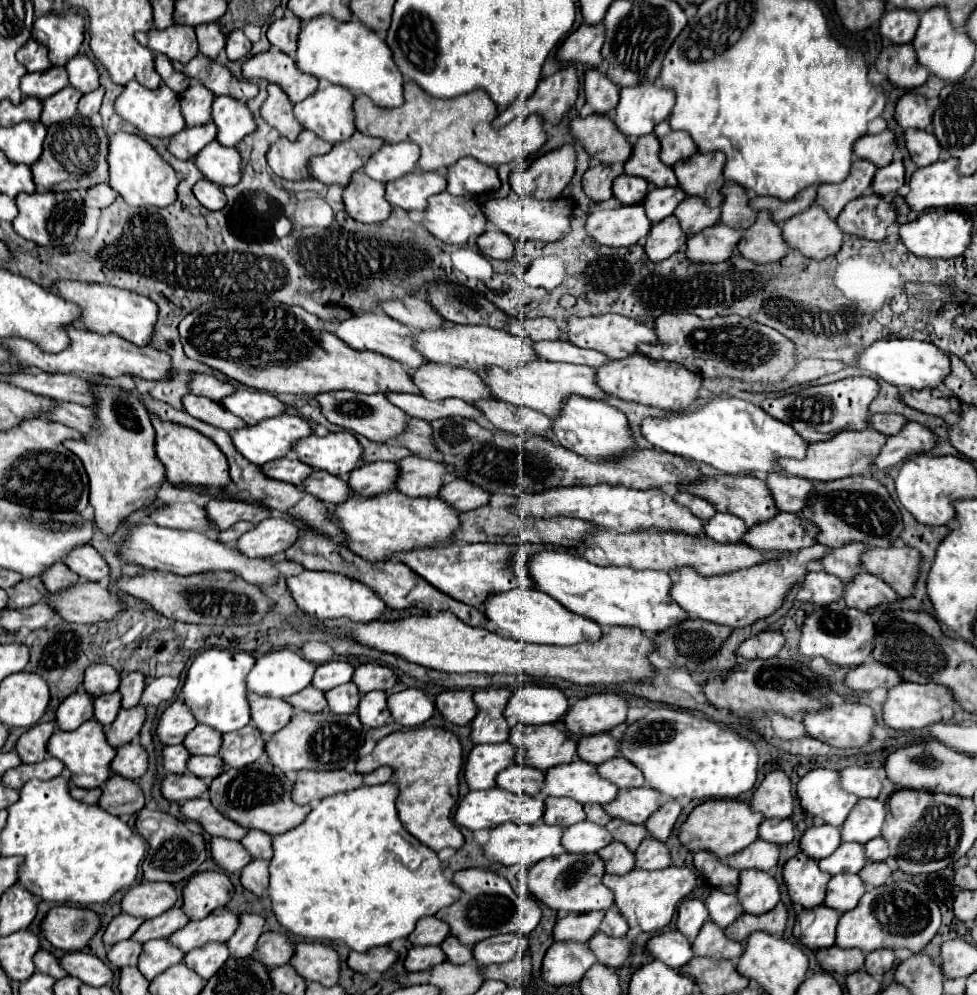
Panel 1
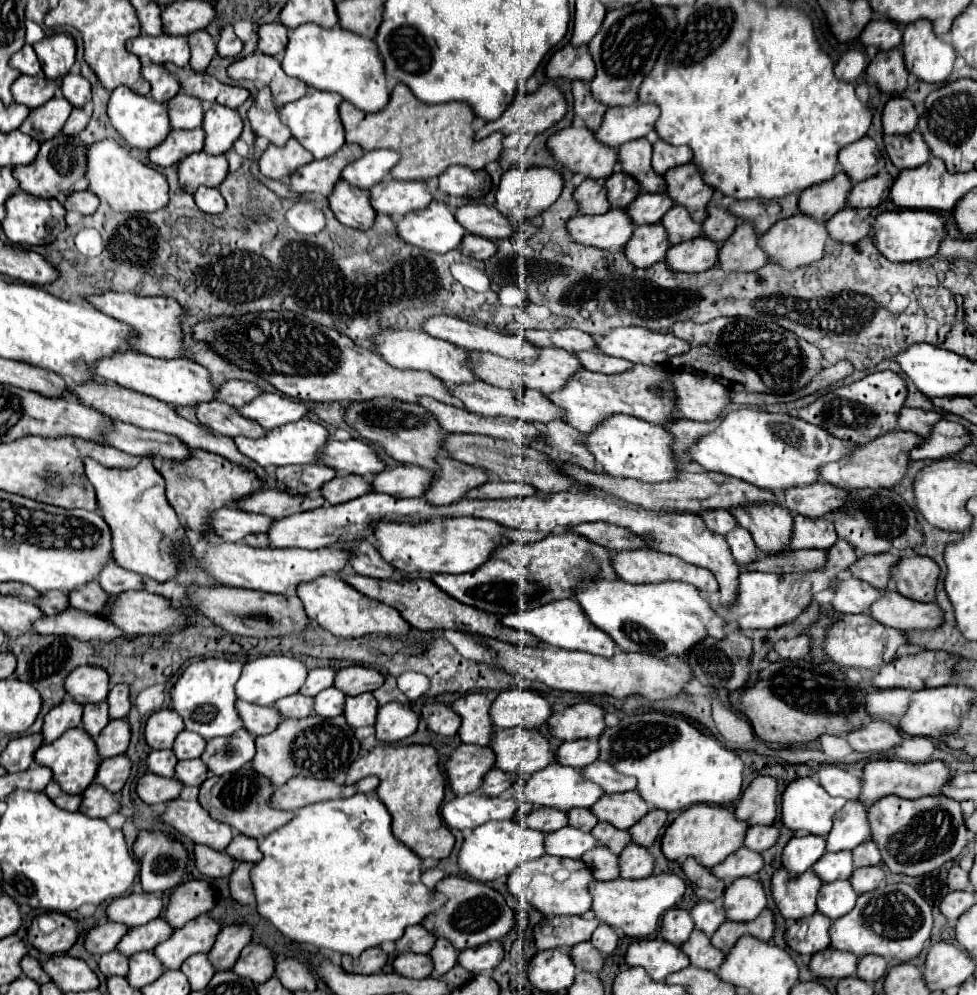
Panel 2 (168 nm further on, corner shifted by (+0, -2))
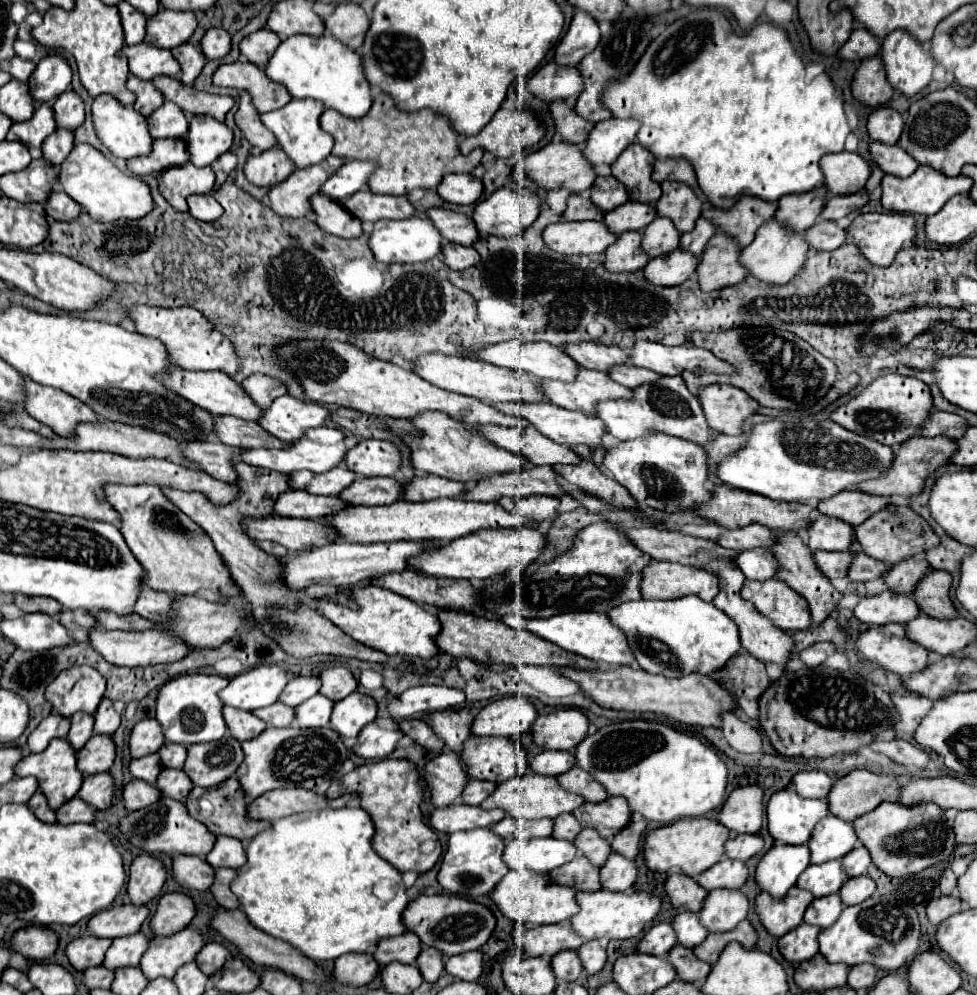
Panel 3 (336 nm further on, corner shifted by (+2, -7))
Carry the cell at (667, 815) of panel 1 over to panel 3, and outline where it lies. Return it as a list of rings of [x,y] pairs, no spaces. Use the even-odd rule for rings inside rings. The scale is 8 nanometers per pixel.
[[[646,821],[628,823],[614,839],[612,839],[612,851],[620,853],[626,859],[634,859],[640,851],[640,835],[646,827]]]

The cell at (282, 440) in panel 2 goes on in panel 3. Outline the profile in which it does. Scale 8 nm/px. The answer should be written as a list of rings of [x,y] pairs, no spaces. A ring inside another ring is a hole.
[[[318,427],[318,429],[308,429],[304,433],[304,437],[296,443],[292,443],[290,449],[248,449],[242,455],[242,461],[254,467],[264,467],[264,469],[272,469],[272,471],[280,471],[280,473],[294,473],[294,471],[312,471],[312,473],[326,473],[334,467],[338,467],[346,453],[348,447],[344,445],[346,435],[336,429],[336,427]]]

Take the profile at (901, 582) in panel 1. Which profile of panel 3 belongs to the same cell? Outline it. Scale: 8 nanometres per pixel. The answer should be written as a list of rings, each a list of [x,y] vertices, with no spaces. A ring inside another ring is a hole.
[[[930,571],[916,587],[914,599],[918,607],[938,619],[954,619],[960,617],[952,599],[950,599],[950,585],[952,585],[952,575],[948,571]]]

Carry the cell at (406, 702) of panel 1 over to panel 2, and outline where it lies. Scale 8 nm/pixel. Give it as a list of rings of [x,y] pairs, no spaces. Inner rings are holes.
[[[388,702],[378,708],[376,720],[376,738],[380,742],[398,742],[416,732],[420,716],[408,706],[400,702]]]

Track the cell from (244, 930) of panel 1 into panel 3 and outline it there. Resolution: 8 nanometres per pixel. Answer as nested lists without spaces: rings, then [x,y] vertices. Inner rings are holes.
[[[208,943],[202,947],[202,951],[196,955],[196,965],[204,975],[212,975],[214,971],[218,971],[226,959],[228,959],[230,951],[220,945],[220,943]]]

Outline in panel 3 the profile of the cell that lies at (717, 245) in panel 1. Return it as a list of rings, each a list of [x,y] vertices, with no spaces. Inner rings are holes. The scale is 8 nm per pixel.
[[[676,249],[668,255],[650,259],[642,271],[644,271],[646,281],[654,285],[670,287],[670,285],[680,285],[686,279],[690,279],[696,271],[696,265],[698,265],[698,257],[688,255],[688,251]]]

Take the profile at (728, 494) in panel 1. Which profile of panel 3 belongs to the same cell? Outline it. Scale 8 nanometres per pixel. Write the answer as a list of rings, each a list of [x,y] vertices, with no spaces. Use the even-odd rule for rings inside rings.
[[[776,531],[776,533],[782,537],[780,543],[772,547],[772,553],[780,561],[778,579],[788,583],[796,593],[800,593],[808,601],[808,607],[810,607],[810,613],[812,613],[812,621],[814,621],[814,625],[820,625],[838,607],[838,603],[842,599],[842,593],[832,587],[830,579],[826,579],[822,575],[822,571],[818,571],[818,565],[812,559],[812,551],[802,543],[798,533],[782,533],[782,531]]]

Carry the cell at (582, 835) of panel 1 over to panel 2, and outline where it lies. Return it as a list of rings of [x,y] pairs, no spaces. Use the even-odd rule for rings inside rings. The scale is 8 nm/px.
[[[564,826],[556,832],[546,834],[546,850],[550,856],[558,858],[582,858],[588,850],[596,848],[598,842],[590,832]]]

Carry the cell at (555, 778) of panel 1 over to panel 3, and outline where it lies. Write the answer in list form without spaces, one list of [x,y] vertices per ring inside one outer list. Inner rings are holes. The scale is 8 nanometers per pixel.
[[[518,775],[506,783],[500,783],[494,793],[490,795],[490,799],[486,799],[486,803],[480,803],[482,809],[504,809],[508,815],[512,815],[514,819],[554,819],[562,813],[572,813],[574,809],[578,809],[584,803],[582,797],[564,791],[556,779],[552,777],[544,777],[544,775]]]

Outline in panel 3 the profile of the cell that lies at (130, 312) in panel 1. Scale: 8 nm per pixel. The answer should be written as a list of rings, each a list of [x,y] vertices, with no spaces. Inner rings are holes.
[[[138,305],[130,311],[130,319],[136,323],[138,333],[160,339],[168,347],[170,361],[182,369],[190,369],[190,371],[218,369],[228,375],[234,375],[240,369],[240,357],[236,355],[230,339],[226,339],[220,331],[216,331],[214,325],[210,325],[210,321],[192,307],[164,309],[164,307]]]

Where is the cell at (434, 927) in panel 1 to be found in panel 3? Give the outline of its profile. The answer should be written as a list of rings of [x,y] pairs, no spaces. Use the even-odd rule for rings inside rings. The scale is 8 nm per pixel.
[[[406,931],[404,935],[398,935],[398,937],[390,937],[390,939],[380,939],[378,941],[378,947],[374,951],[374,959],[380,963],[380,965],[388,965],[392,961],[398,961],[398,963],[414,963],[418,953],[420,953],[420,941],[414,933]]]

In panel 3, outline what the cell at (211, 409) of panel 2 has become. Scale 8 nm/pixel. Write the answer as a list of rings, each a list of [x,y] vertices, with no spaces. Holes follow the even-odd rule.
[[[228,415],[216,417],[216,433],[224,445],[242,447],[242,449],[256,449],[256,447],[286,449],[290,447],[290,443],[274,439],[274,435],[264,431],[258,423],[244,421],[238,417],[228,417]]]

